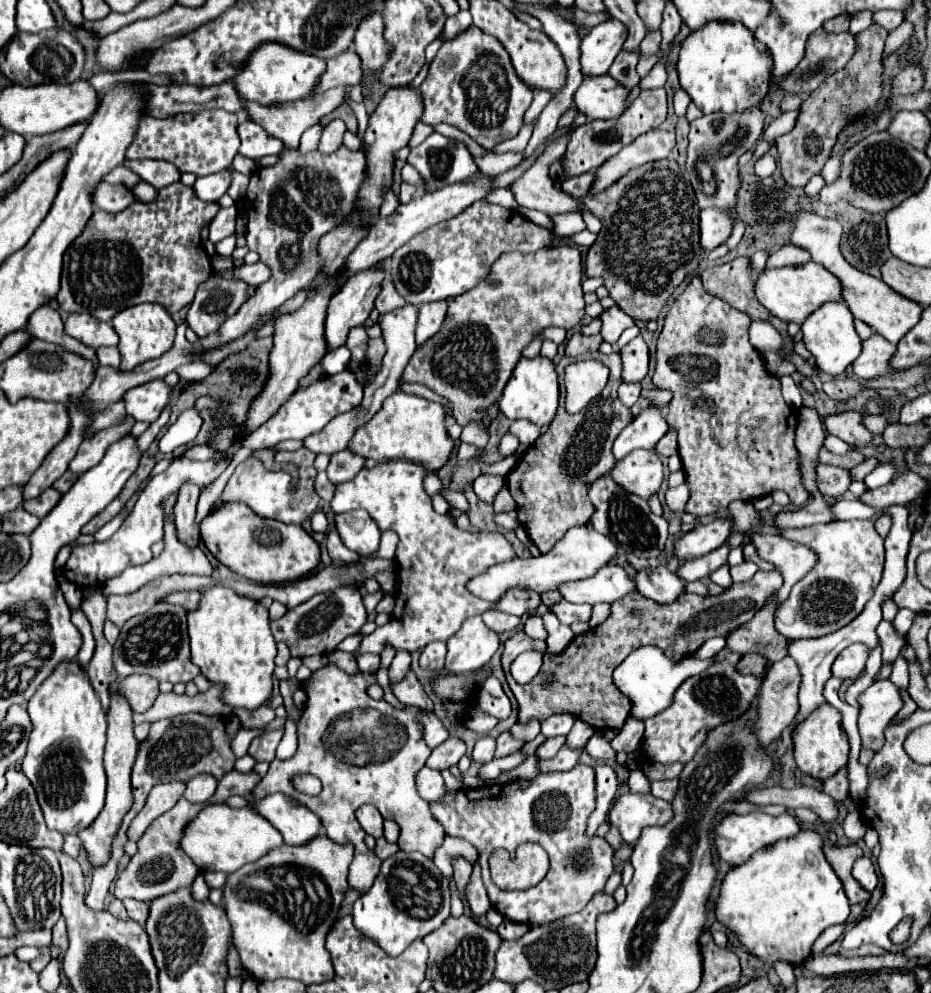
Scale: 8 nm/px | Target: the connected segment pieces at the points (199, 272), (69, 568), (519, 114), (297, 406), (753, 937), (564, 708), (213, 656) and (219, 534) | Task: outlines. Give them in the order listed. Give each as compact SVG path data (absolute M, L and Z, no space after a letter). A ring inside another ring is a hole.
M183 182L161 188L155 202L137 202L119 214L95 210L83 234L73 240L73 244L63 254L61 288L57 292L59 308L69 314L89 312L97 320L109 322L117 312L143 302L161 304L169 314L189 306L197 288L213 274L211 258L201 246L201 230L207 226L207 222L213 220L213 216L217 216L219 210L221 206L217 202L199 200L195 190Z
M217 450L213 454L213 458L207 462L193 462L189 458L173 460L165 472L161 472L149 480L147 488L143 490L143 494L139 496L139 500L135 504L135 510L123 522L119 532L115 532L109 540L105 540L101 544L91 542L91 544L79 544L73 548L73 552L65 564L65 578L69 582L75 582L77 586L89 586L89 584L97 586L97 584L103 584L107 578L121 574L129 566L139 566L139 564L149 562L153 558L151 546L163 538L161 500L165 496L177 492L177 488L181 488L181 484L185 484L185 480L193 480L197 486L211 484L217 476L221 476L221 472L225 472L225 468L231 464L231 460L233 460L233 456L229 456L229 452L223 452L223 450Z
M469 26L455 40L445 42L439 48L435 60L431 62L431 68L429 68L425 82L419 86L419 92L423 98L421 122L425 122L425 124L441 124L441 122L451 124L451 126L463 130L473 140L481 142L485 150L495 148L499 142L513 138L521 130L523 116L533 100L533 88L529 88L527 84L521 84L521 80L517 80L517 74L513 72L513 66L511 66L511 60L509 60L505 48L493 36L481 32L477 26Z
M343 370L341 374L335 374L335 376L327 376L321 382L315 382L313 386L297 392L297 396L291 396L283 404L283 410L279 410L261 428L253 430L244 438L242 447L258 450L271 448L285 440L305 440L305 436L311 436L313 432L321 432L321 428L325 428L325 424L329 424L329 420L333 416L357 408L361 402L361 392L363 392L363 386L359 386L355 376L347 370Z
M801 830L793 838L755 852L749 862L731 868L721 882L715 918L737 936L751 956L767 966L775 962L803 964L811 956L819 934L849 916L843 884L825 860L821 844L819 834Z
M757 572L745 584L733 584L721 596L697 596L683 594L671 604L657 604L649 598L643 598L639 592L629 592L621 600L611 604L611 616L599 624L597 628L575 636L573 642L557 656L546 652L546 642L531 640L525 632L517 632L505 642L503 650L503 670L507 676L507 684L517 698L519 704L519 722L527 722L531 718L545 720L551 714L573 714L575 718L587 722L593 728L621 728L631 714L631 700L613 684L613 670L629 656L629 652L641 646L659 646L665 656L671 660L683 660L693 654L705 640L715 636L725 636L727 630L733 630L739 624L749 622L767 600L779 592L783 586L781 574L773 572ZM537 650L544 655L539 673L527 684L517 684L511 678L509 666L513 656L521 652Z
M213 588L213 590L207 590L201 596L199 608L195 612L189 612L187 618L189 618L189 638L191 638L191 662L195 666L199 666L201 674L213 686L217 686L217 684L223 686L221 700L227 706L231 706L233 710L245 708L249 712L267 704L269 696L271 696L271 690L273 690L271 676L273 676L273 668L275 668L273 658L277 654L275 638L273 638L271 628L269 628L267 608L263 608L255 600L237 596L231 588Z
M219 504L199 524L207 550L235 574L261 584L283 584L307 576L319 564L319 544L297 524L257 516L247 504Z

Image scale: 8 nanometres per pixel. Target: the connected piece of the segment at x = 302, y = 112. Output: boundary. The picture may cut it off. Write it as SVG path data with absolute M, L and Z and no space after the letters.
M357 84L355 88L331 88L329 92L323 92L323 94L317 94L313 96L311 100L299 100L299 102L293 102L293 104L281 104L281 106L261 106L257 102L247 102L247 112L249 116L261 124L269 134L277 136L279 140L283 140L285 148L297 148L299 146L299 138L301 134L311 128L313 124L317 124L321 120L321 116L333 112L335 108L339 108L341 104L345 104L349 100L353 102L363 102L363 92L361 92L361 86Z

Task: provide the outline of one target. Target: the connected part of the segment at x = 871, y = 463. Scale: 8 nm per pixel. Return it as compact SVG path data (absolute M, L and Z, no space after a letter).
M867 458L863 464L859 464L857 468L851 470L851 476L853 476L855 480L863 480L875 466L877 466L877 460L875 460L875 458Z

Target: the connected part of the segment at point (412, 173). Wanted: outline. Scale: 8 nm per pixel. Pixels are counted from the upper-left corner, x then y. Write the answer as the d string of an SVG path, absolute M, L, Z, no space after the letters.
M405 164L405 166L403 166L403 180L409 182L409 184L413 184L413 186L417 186L417 188L423 186L423 184L421 184L421 176L419 176L419 172L417 172L411 164Z

